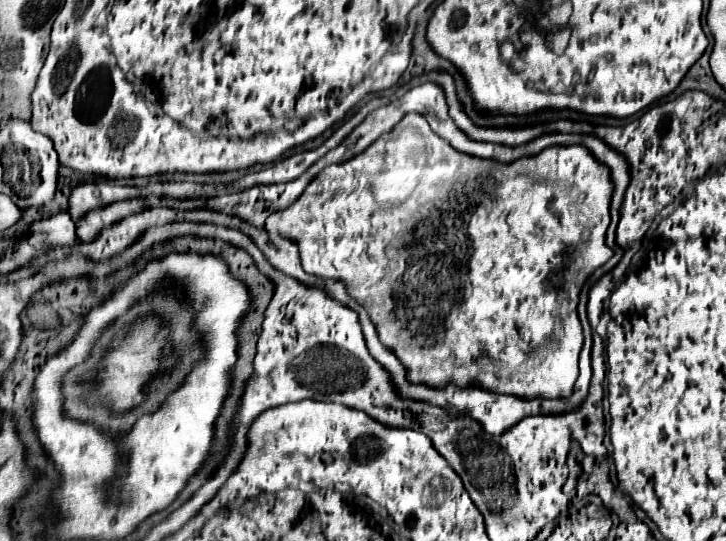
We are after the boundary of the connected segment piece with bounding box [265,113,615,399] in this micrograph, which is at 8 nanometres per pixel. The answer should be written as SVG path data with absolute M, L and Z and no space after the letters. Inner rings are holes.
M407 113L401 119L401 123L391 133L381 135L377 139L377 143L385 143L385 147L383 147L385 167L379 177L371 179L371 187L375 187L375 199L377 199L377 203L389 203L389 205L405 203L405 215L399 215L399 219L391 219L387 223L367 223L367 227L363 227L363 223L355 223L359 199L355 199L355 169L349 167L349 161L347 161L343 165L335 165L335 167L321 171L289 209L277 211L267 219L265 229L277 231L279 235L285 235L287 239L297 243L301 267L305 269L305 273L315 275L315 277L339 279L339 281L347 283L347 293L351 297L355 297L355 301L363 309L367 309L367 313L377 329L379 341L387 349L391 349L397 355L397 359L399 359L399 353L403 351L403 347L401 347L403 323L407 323L407 319L427 319L427 299L435 299L435 303L439 303L439 315L443 315L443 327L447 327L447 343L451 343L451 359L427 359L427 355L423 355L423 351L427 351L427 343L423 343L423 339L419 339L419 343L407 343L407 347L411 347L411 355L415 355L415 359L423 359L423 363L439 363L439 367L443 367L443 371L463 371L463 375L467 375L467 379L471 379L471 383L483 383L483 379L495 379L495 383L499 383L499 379L503 379L503 375L507 375L507 379L511 379L511 383L515 383L515 371L523 371L523 361L543 361L543 371L535 371L535 379L531 379L531 383L535 383L535 395L531 395L531 383L527 383L527 399L571 397L575 381L579 377L579 353L583 347L583 329L581 329L581 321L576 310L579 305L579 293L581 293L583 285L587 283L587 279L593 275L593 271L599 269L601 265L605 265L615 253L611 247L605 245L605 233L611 223L609 207L611 207L611 195L613 195L611 193L613 179L611 179L609 167L603 165L583 145L547 147L533 157L519 157L513 163L501 163L495 159L473 157L473 155L457 151L455 147L451 147L451 153L447 157L439 159L439 147L443 147L445 141L439 139L439 135L435 135L431 131L427 119L419 113ZM431 287L435 287L435 295L427 295L427 291L431 291Z

